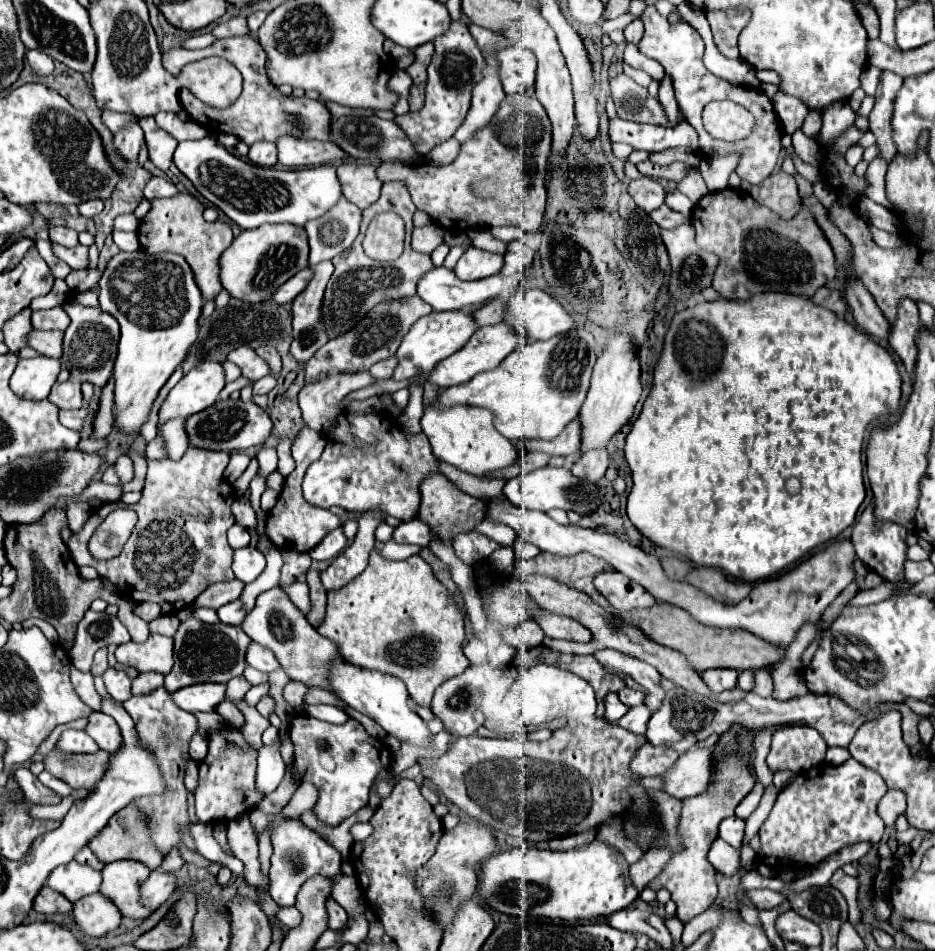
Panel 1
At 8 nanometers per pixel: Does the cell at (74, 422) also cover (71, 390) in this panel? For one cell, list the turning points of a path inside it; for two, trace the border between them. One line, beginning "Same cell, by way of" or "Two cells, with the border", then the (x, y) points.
Two cells, with the border (58, 409), (70, 410), (79, 409), (86, 406)

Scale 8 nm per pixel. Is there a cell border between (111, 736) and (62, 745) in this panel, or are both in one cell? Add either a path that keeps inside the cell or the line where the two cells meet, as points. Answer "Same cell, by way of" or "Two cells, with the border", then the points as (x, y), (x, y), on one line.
Two cells, with the border (84, 730), (95, 740), (100, 749)

